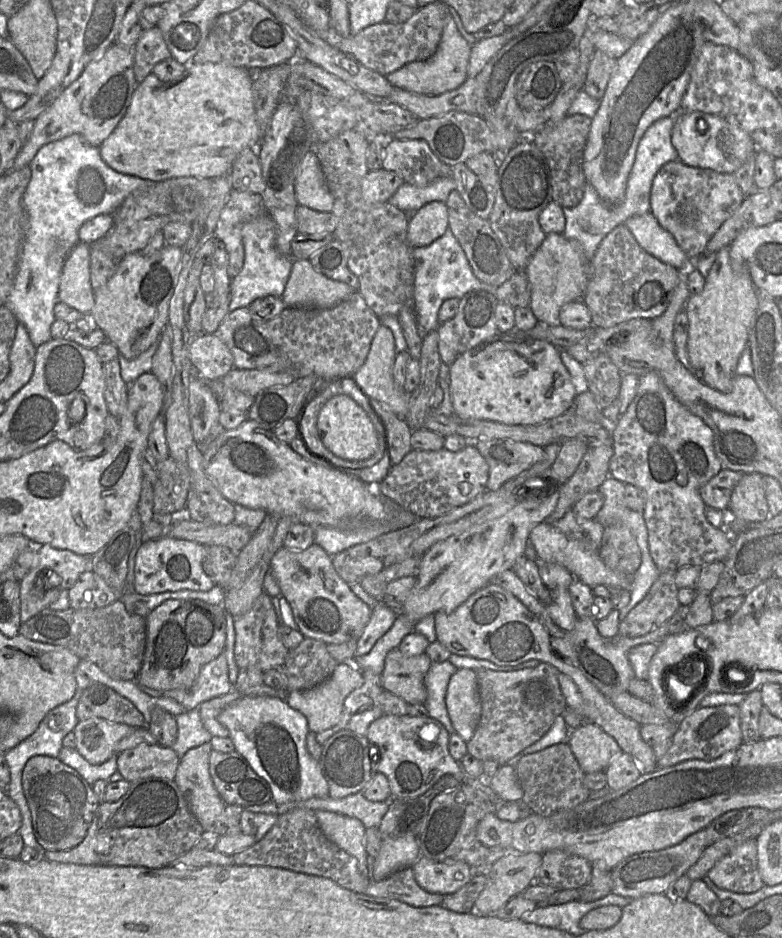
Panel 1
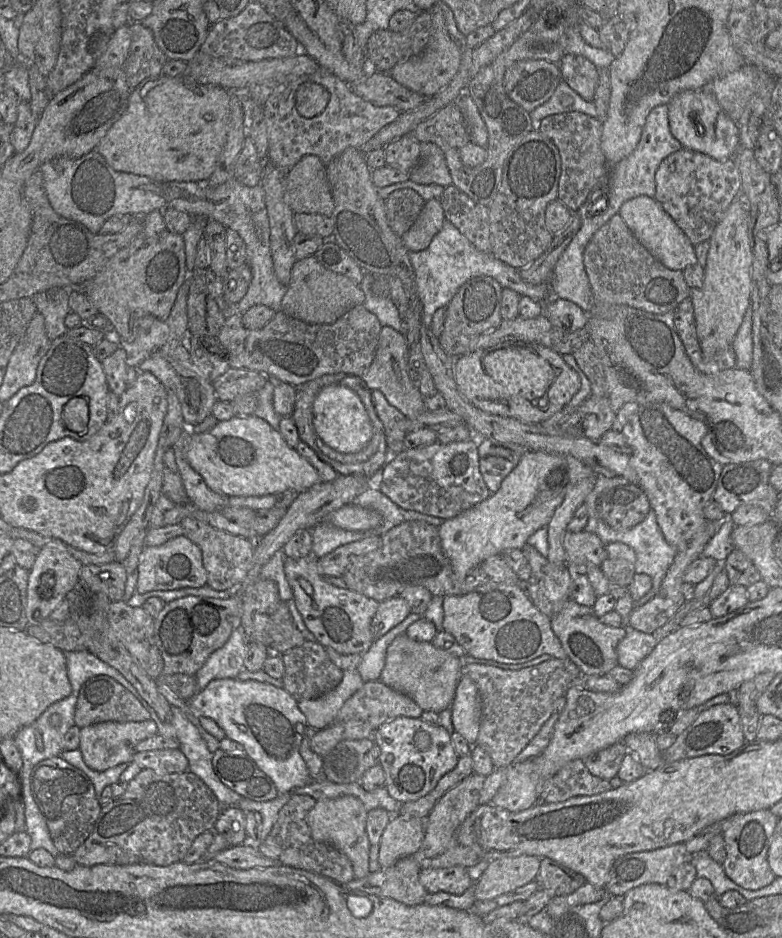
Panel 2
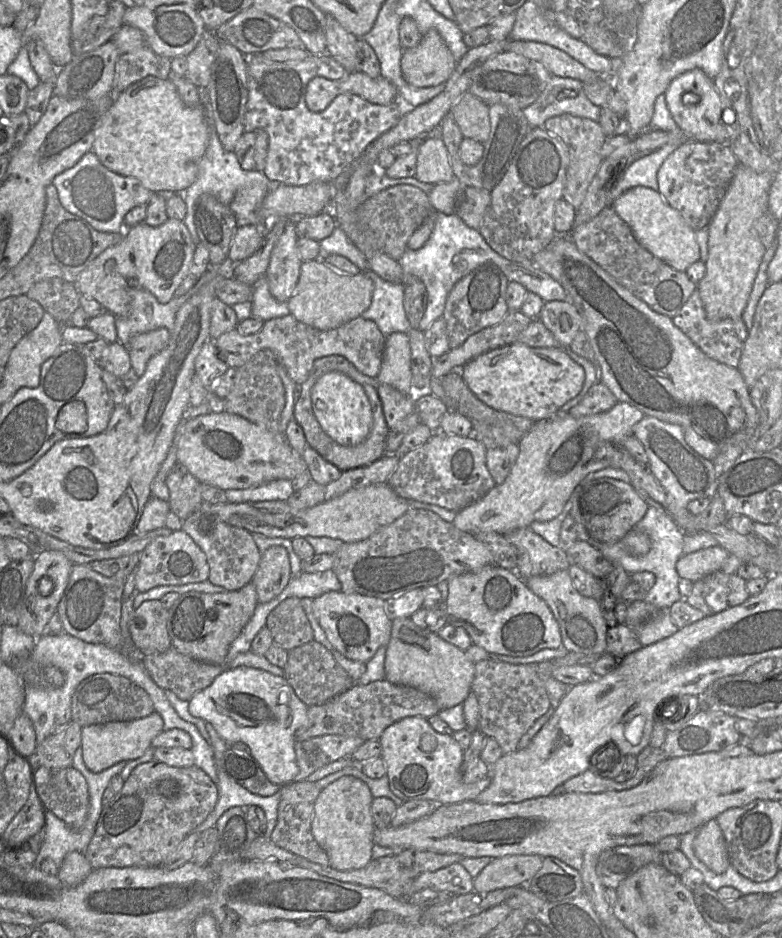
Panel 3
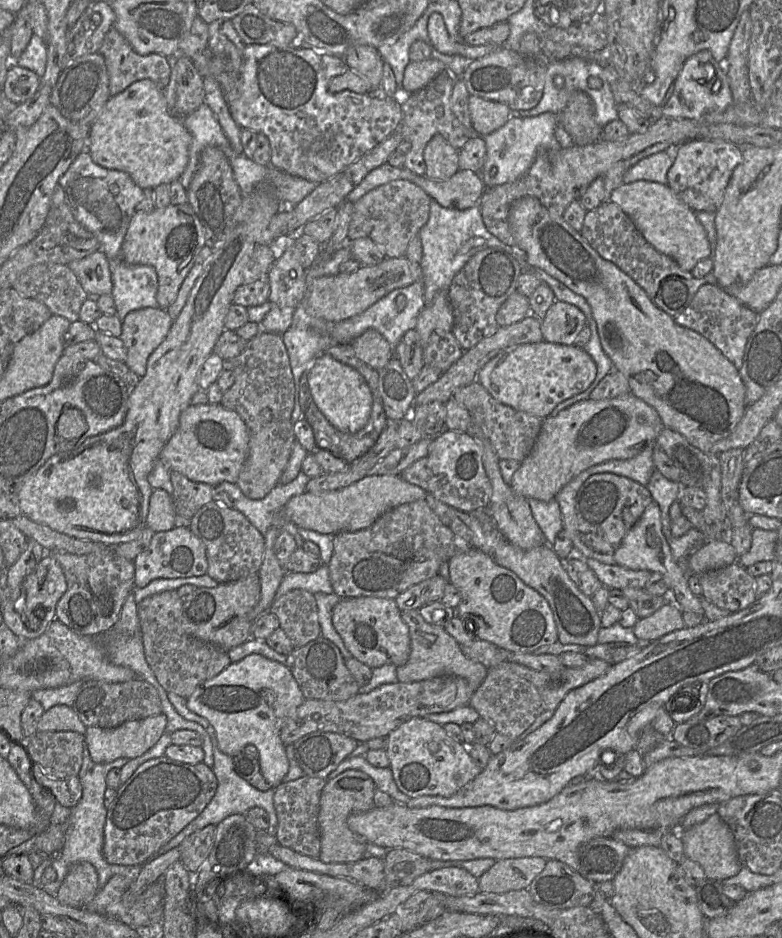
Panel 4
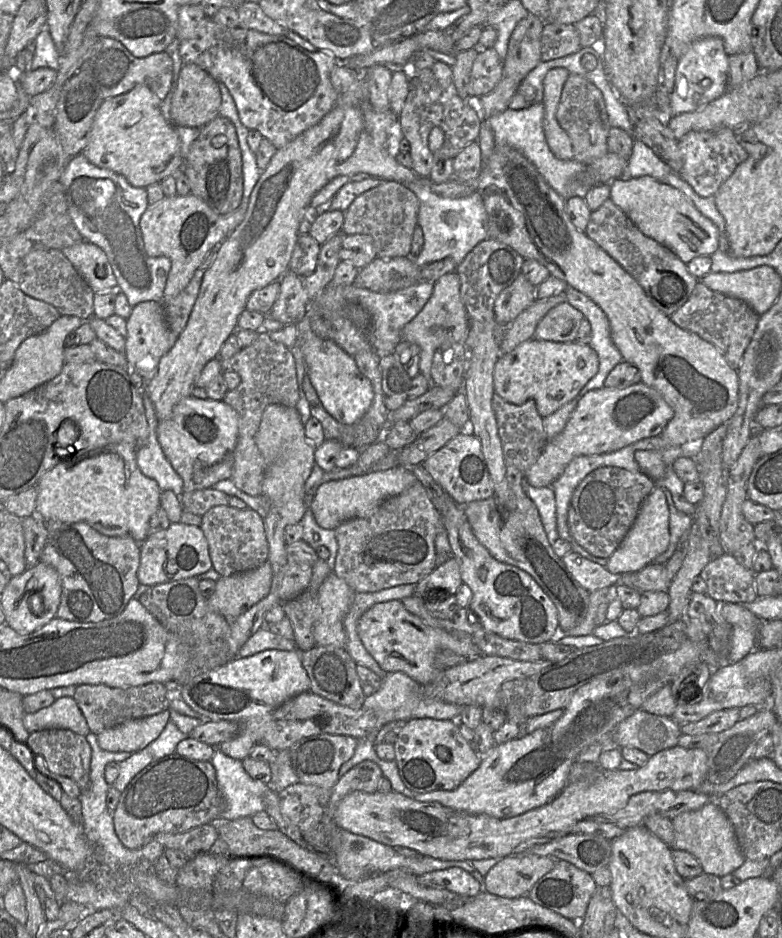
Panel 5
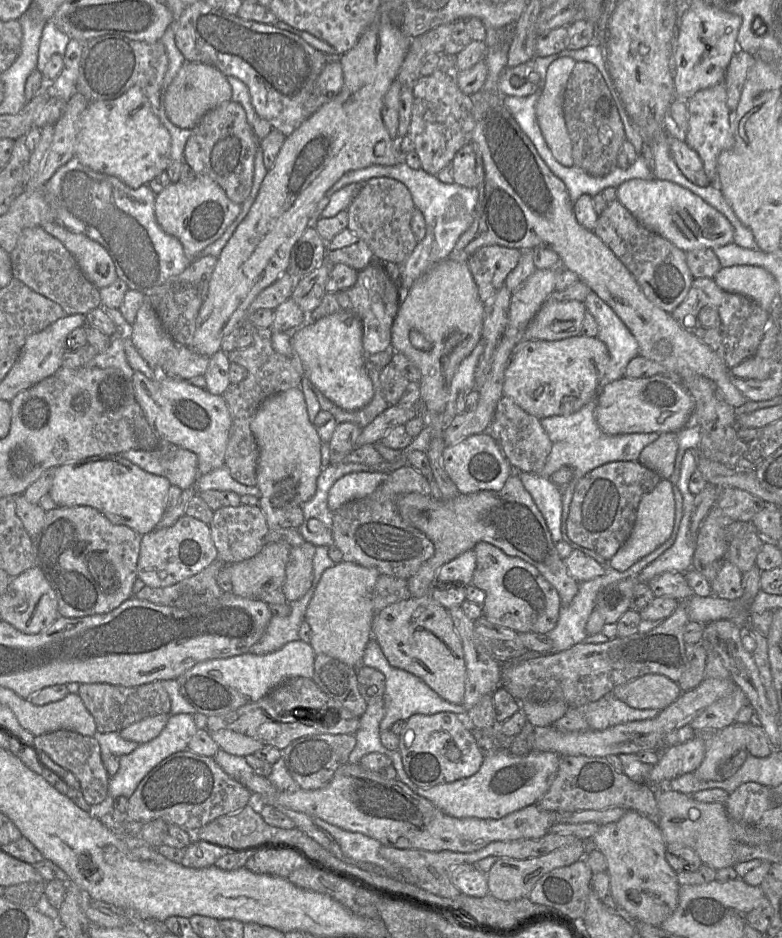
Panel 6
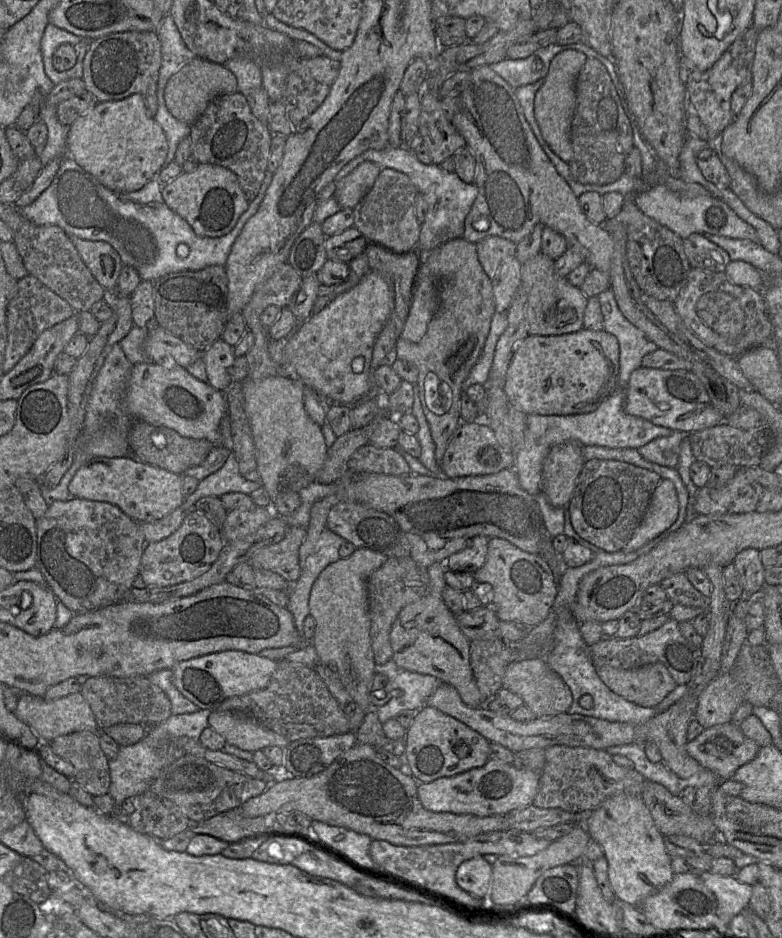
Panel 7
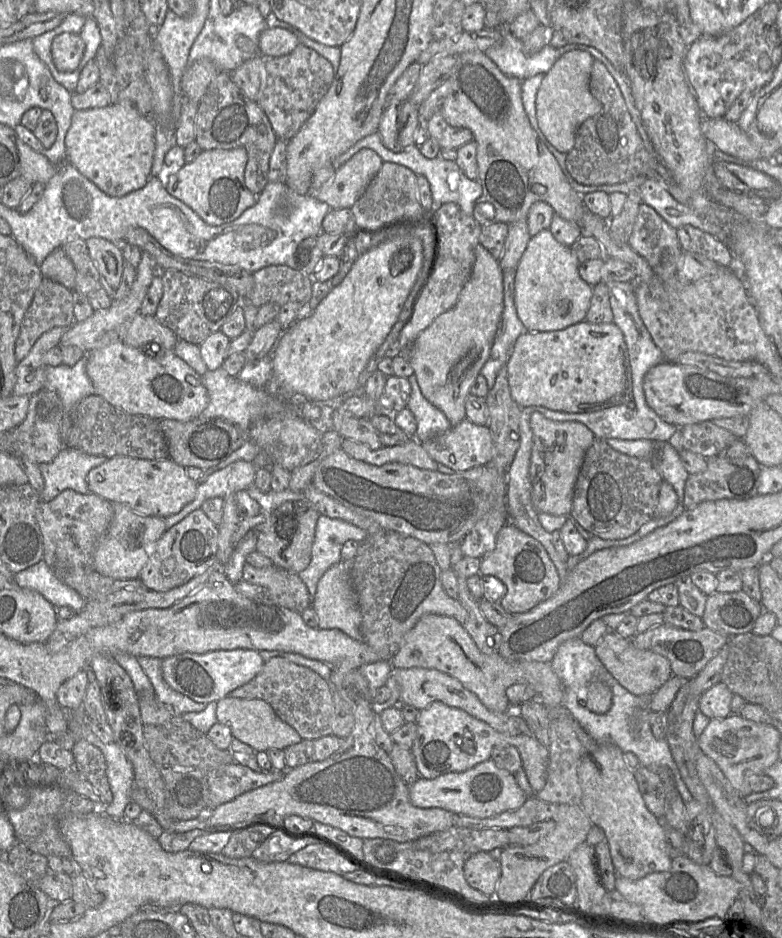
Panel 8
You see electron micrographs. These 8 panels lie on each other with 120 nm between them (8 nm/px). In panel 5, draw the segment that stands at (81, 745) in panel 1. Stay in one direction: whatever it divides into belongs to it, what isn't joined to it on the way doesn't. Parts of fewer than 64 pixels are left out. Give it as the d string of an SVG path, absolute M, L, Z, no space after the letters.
M168 709L156 715L127 720L97 734L98 745L109 752L138 752L160 736L169 720Z

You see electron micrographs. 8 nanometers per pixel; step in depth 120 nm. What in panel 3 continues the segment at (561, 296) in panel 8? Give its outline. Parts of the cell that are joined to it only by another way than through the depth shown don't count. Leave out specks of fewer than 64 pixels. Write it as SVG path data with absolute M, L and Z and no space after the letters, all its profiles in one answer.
M564 301L545 302L538 319L553 334L562 348L569 348L582 330L582 317L576 306Z

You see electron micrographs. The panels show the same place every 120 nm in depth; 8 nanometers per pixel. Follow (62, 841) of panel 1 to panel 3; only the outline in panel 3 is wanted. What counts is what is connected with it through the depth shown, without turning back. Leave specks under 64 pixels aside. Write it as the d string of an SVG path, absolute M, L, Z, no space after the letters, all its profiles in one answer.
M37 766L33 783L46 811L53 813L72 829L79 829L84 824L89 809L89 792L87 782L79 771L72 767L49 770Z

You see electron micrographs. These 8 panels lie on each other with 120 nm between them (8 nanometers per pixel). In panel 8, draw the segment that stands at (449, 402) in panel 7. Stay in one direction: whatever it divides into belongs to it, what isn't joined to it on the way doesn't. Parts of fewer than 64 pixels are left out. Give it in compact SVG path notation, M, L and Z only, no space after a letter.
M480 244L474 253L471 277L456 305L420 333L407 355L423 396L445 414L450 428L466 418L465 400L490 356L504 308L503 270L499 260Z

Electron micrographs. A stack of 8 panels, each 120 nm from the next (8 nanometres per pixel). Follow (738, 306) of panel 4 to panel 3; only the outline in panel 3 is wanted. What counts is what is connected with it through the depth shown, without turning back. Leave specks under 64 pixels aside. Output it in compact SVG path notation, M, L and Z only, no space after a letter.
M696 289L683 305L681 310L672 318L674 324L682 330L707 356L731 367L738 368L745 342L750 330L742 318L709 320Z

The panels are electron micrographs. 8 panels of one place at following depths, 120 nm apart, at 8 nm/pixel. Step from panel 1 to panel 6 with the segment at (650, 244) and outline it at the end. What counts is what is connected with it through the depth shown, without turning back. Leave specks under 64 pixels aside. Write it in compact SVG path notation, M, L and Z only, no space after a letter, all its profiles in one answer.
M632 179L617 188L617 200L648 230L662 236L684 252L715 249L733 243L729 220L686 188L659 179Z

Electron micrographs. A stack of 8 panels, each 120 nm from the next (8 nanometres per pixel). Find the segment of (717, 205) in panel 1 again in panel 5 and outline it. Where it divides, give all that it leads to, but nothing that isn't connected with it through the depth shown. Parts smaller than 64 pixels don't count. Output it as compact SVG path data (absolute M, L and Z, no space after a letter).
M726 127L689 132L679 140L679 149L683 157L683 167L677 174L701 197L714 197L736 167L747 158L747 152L738 143L735 131Z

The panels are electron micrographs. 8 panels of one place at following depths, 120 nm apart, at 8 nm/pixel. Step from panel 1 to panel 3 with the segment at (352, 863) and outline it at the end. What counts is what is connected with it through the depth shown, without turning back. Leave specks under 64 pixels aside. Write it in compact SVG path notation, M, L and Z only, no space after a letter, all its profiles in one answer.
M304 779L301 781L291 781L290 783L280 786L280 792L281 796L278 804L277 823L270 840L275 845L285 850L299 855L311 862L328 867L328 855L319 846L311 830L314 805L319 793L321 792L320 787L316 782Z

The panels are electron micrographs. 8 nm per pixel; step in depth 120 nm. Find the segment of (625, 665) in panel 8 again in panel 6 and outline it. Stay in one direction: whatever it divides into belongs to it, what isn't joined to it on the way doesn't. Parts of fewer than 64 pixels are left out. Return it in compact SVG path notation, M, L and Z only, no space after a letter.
M647 674L616 686L612 694L636 709L664 710L682 694L677 682L661 674Z

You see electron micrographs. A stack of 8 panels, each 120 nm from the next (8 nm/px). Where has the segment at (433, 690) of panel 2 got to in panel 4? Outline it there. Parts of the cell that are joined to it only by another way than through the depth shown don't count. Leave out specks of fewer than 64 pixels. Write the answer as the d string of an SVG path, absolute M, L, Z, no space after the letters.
M416 609L404 611L401 615L409 627L411 651L407 662L397 667L398 682L416 682L451 675L465 679L473 690L480 687L487 675L487 668L466 657L445 628L429 624Z

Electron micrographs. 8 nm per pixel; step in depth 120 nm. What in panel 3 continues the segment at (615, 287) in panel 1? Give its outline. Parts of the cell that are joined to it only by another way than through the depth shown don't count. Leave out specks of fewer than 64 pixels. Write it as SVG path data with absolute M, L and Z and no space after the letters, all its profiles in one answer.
M612 206L602 209L586 223L574 226L570 237L580 252L587 255L617 283L645 302L654 311L673 318L697 288L684 271L679 271L643 248L631 228Z

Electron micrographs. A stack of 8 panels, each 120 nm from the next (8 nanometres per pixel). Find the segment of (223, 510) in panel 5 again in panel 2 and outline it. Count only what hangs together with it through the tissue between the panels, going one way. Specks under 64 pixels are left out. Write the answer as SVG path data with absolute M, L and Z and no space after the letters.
M184 518L180 525L184 535L202 551L203 566L208 576L207 585L217 591L237 589L252 567L256 540L229 534L194 518Z

